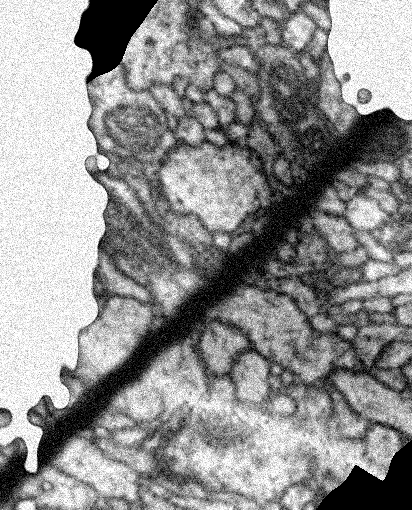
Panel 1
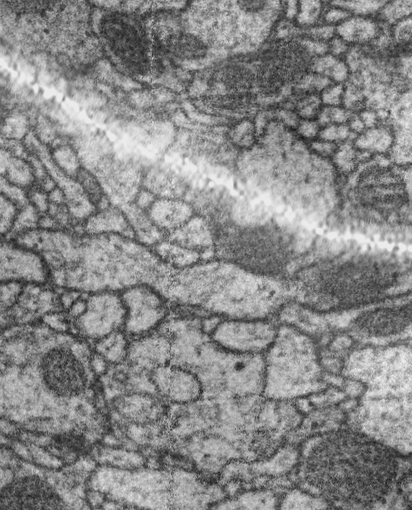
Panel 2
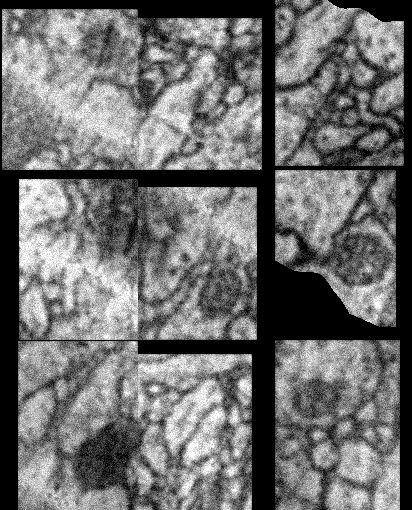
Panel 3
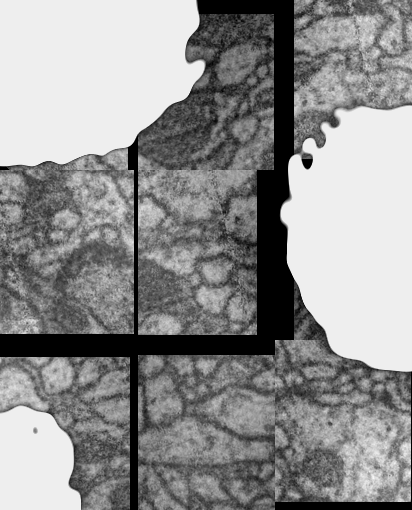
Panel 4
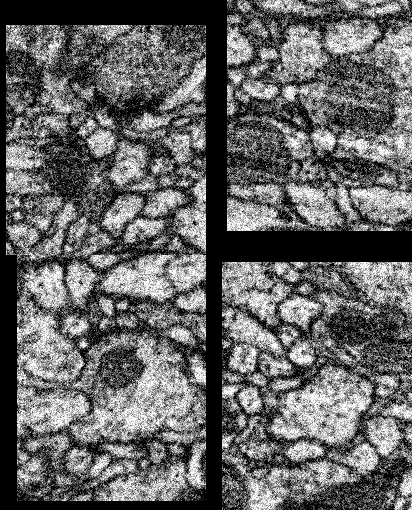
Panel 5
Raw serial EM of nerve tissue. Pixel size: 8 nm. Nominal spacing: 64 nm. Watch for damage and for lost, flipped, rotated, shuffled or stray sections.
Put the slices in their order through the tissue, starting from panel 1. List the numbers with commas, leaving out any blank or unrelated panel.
1, 2, 3, 4, 5

